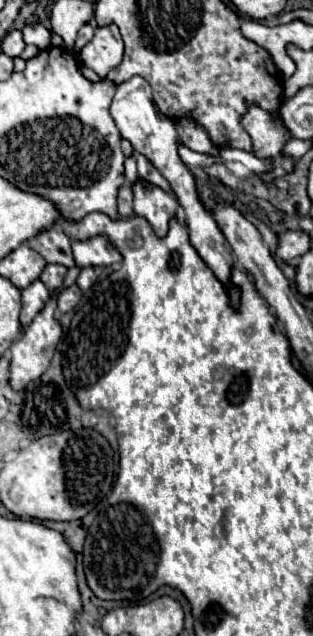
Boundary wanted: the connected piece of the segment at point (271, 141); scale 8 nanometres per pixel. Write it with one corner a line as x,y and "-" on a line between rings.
253,106
243,116
241,124
253,140
253,154
259,158
273,158
273,162
275,162
273,172
263,174
265,180
273,180
273,178
283,176
293,170
295,162
291,158
281,156
283,144
291,138
289,130
283,126
281,118
271,118
269,112
261,110
259,106

